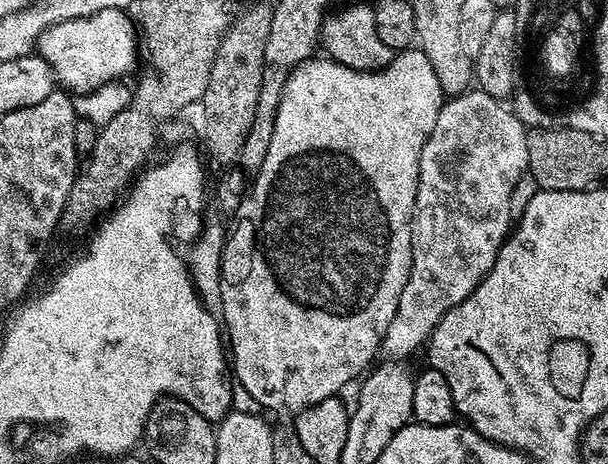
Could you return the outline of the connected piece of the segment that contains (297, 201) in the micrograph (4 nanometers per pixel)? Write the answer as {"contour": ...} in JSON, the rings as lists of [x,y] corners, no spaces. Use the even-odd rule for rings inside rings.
{"contour":[[[421,47],[401,50],[394,62],[377,73],[361,73],[352,67],[344,67],[339,61],[318,60],[308,60],[290,72],[280,99],[272,143],[268,143],[268,155],[264,155],[262,169],[253,178],[252,188],[233,218],[234,234],[231,237],[229,234],[222,243],[220,319],[228,334],[228,357],[232,362],[232,373],[236,381],[238,376],[243,391],[256,404],[270,405],[274,401],[278,415],[297,415],[322,399],[339,396],[343,392],[341,389],[353,377],[361,378],[371,368],[370,360],[374,361],[378,357],[381,340],[384,339],[388,323],[392,323],[396,315],[397,303],[404,285],[409,281],[410,268],[413,267],[412,233],[421,151],[436,125],[444,102],[440,79]]]}

